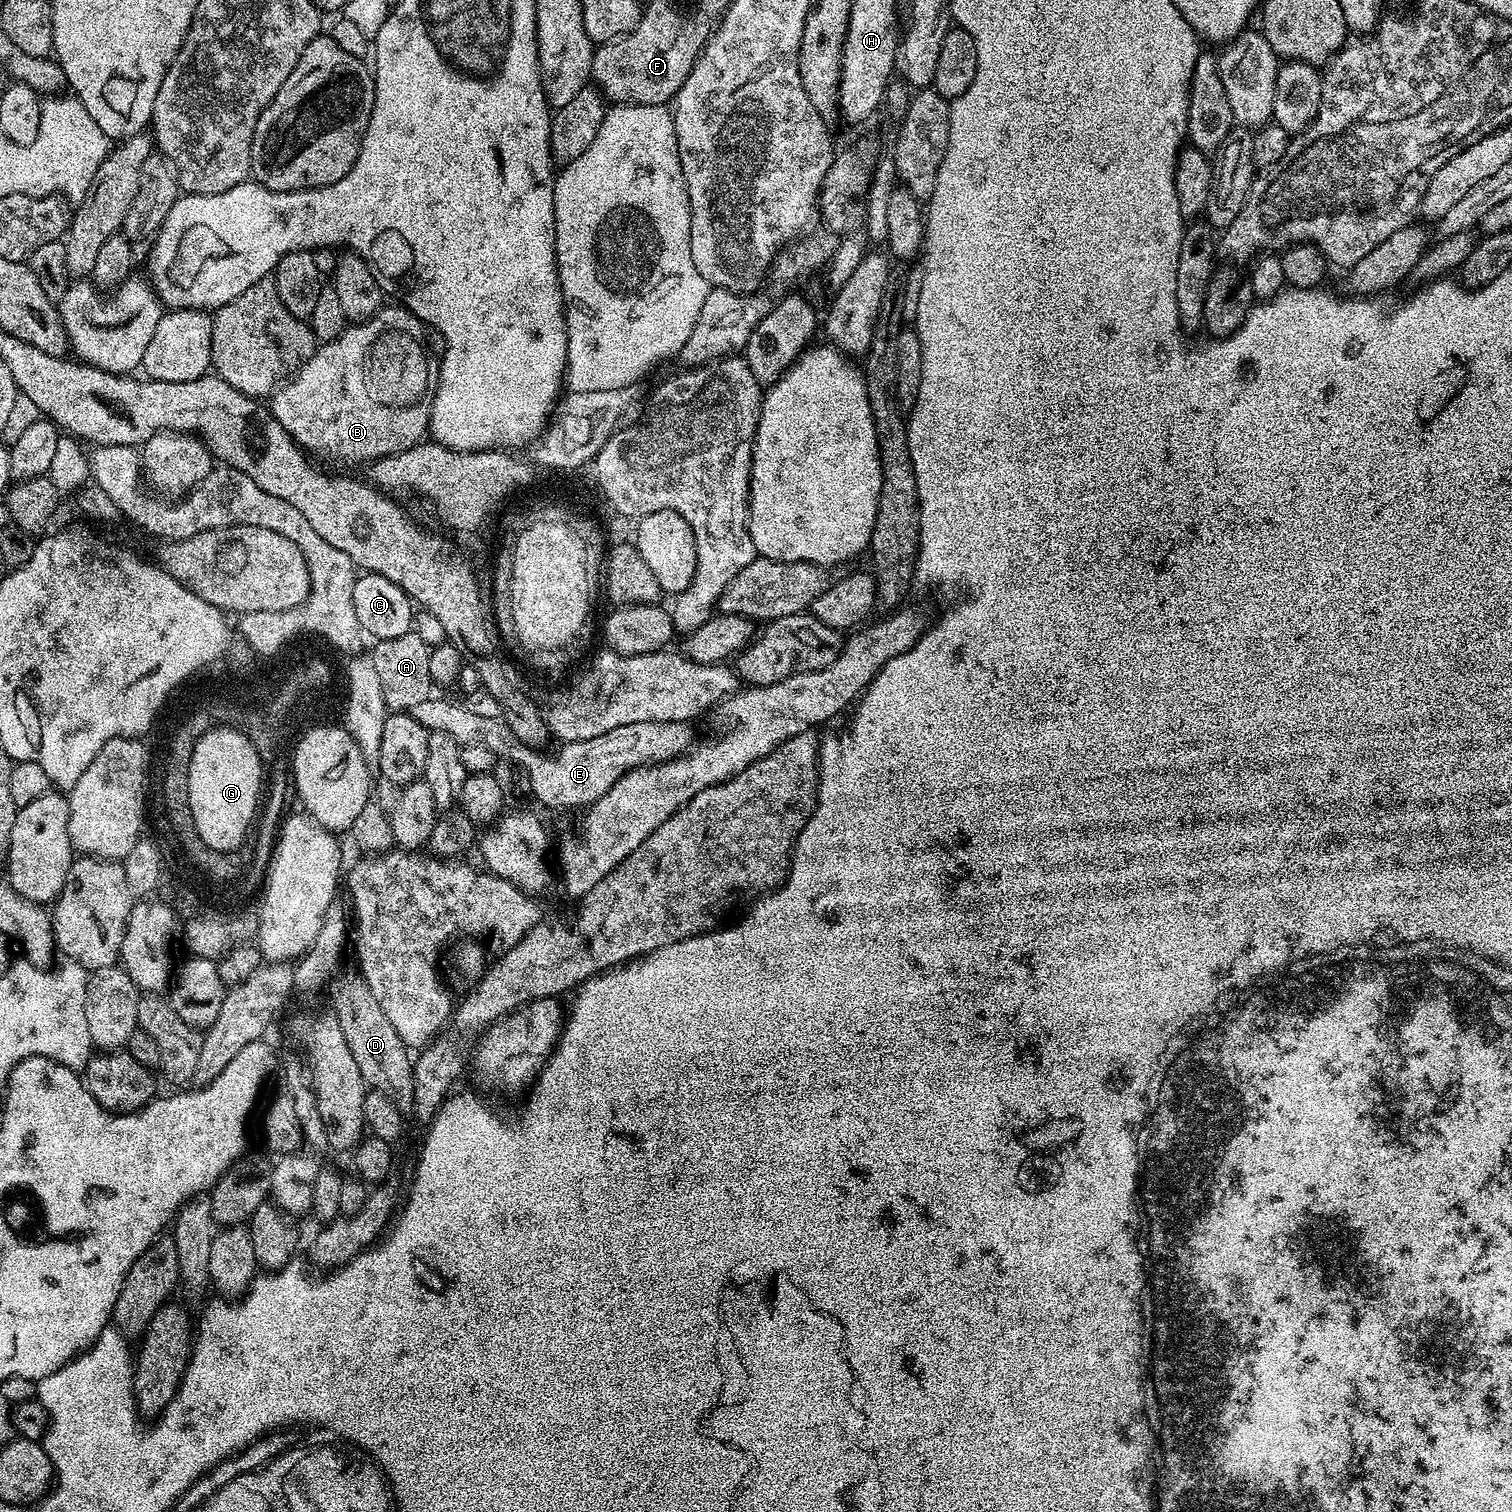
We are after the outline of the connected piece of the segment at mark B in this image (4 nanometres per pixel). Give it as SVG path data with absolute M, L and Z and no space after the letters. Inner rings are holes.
M389 306L381 307L380 311L375 312L372 317L368 320L361 320L359 322L353 323L350 328L350 336L352 332L352 348L344 348L345 341L343 339L330 340L321 343L315 354L306 361L306 363L296 371L296 373L287 382L281 383L280 387L276 389L274 395L270 400L270 407L274 415L276 415L276 421L286 429L286 431L292 435L293 440L300 445L301 448L307 450L309 453L321 452L324 456L337 456L340 460L353 460L354 463L363 465L365 462L371 462L374 460L380 460L384 456L393 456L395 452L405 452L408 448L413 448L414 445L421 443L425 439L426 433L429 431L428 426L428 415L432 409L432 394L434 391L434 368L428 365L428 340L424 337L424 332L426 333L426 325L423 320L419 320L416 315L413 314L409 308L403 306L395 306L396 308L388 308Z

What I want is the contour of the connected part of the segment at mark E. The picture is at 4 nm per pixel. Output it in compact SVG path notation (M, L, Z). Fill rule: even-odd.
M438 696L429 697L424 702L418 702L410 714L429 732L446 733L460 746L468 744L482 745L499 759L510 758L518 767L524 771L528 779L528 788L532 796L540 804L548 808L580 808L593 804L618 778L622 778L627 772L633 772L635 768L643 768L649 764L658 764L665 760L673 760L676 756L682 756L694 743L694 735L689 725L685 722L634 722L630 726L618 726L618 730L610 730L606 734L598 734L598 738L586 738L582 742L564 742L559 745L557 752L544 752L548 750L537 750L522 742L520 738L514 737L508 724L503 719L495 716L480 715L471 707L462 707L454 702L442 700Z

